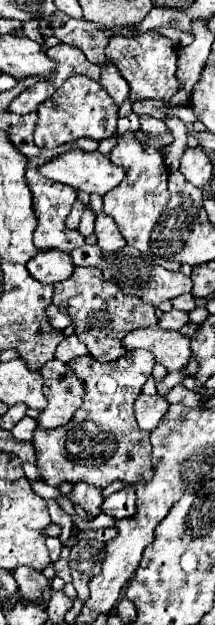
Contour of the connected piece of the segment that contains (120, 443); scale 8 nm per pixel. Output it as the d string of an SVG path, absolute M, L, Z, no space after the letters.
M137 351L137 355L123 355L121 359L109 361L109 363L97 363L91 355L71 359L67 363L71 371L83 381L83 387L87 389L83 397L83 405L73 415L73 419L67 425L61 425L57 429L35 429L35 455L37 455L37 467L45 483L51 487L59 487L61 483L89 483L97 489L107 487L113 481L123 481L127 485L135 485L137 481L149 481L153 475L153 463L151 463L151 443L149 433L137 427L135 415L133 415L133 403L143 391L145 381L151 377L153 371L153 355L149 351Z

